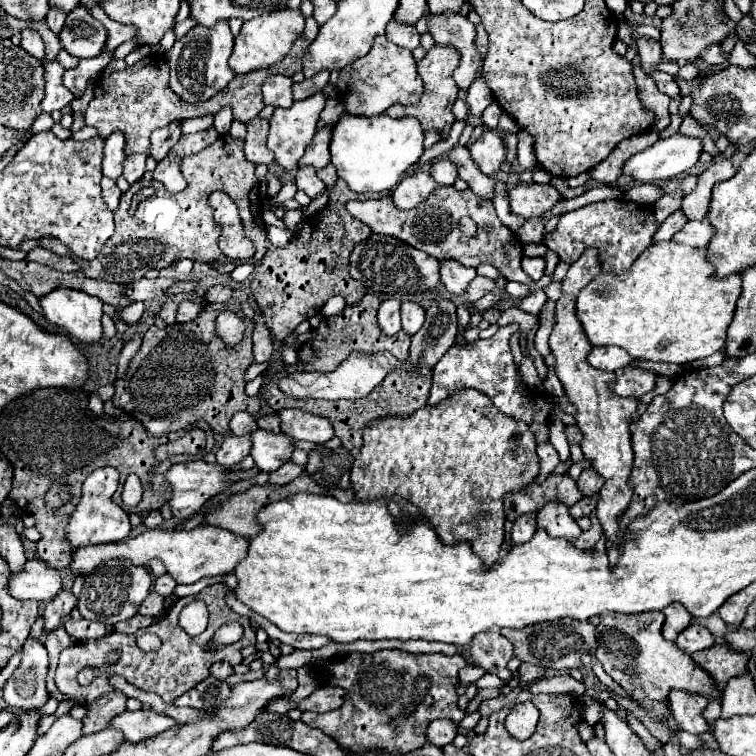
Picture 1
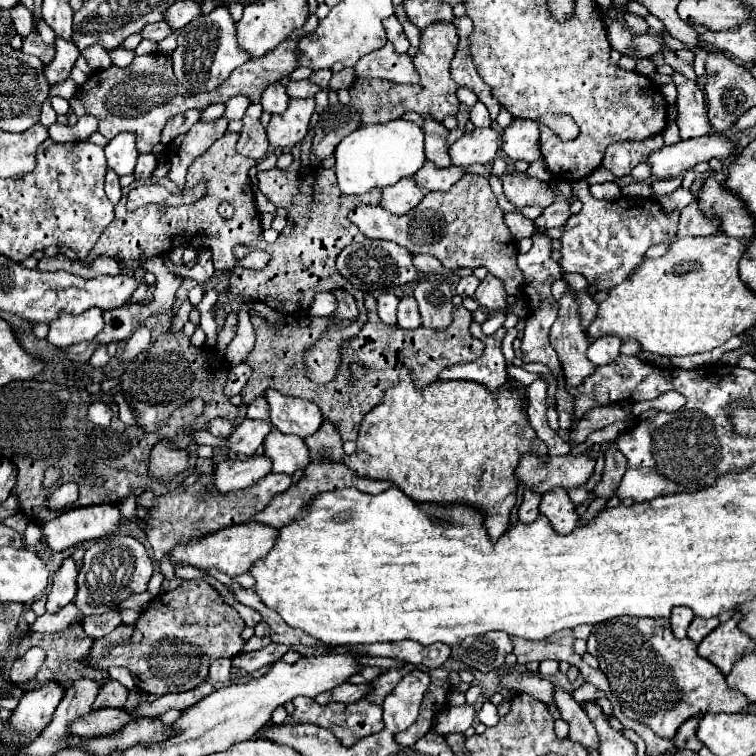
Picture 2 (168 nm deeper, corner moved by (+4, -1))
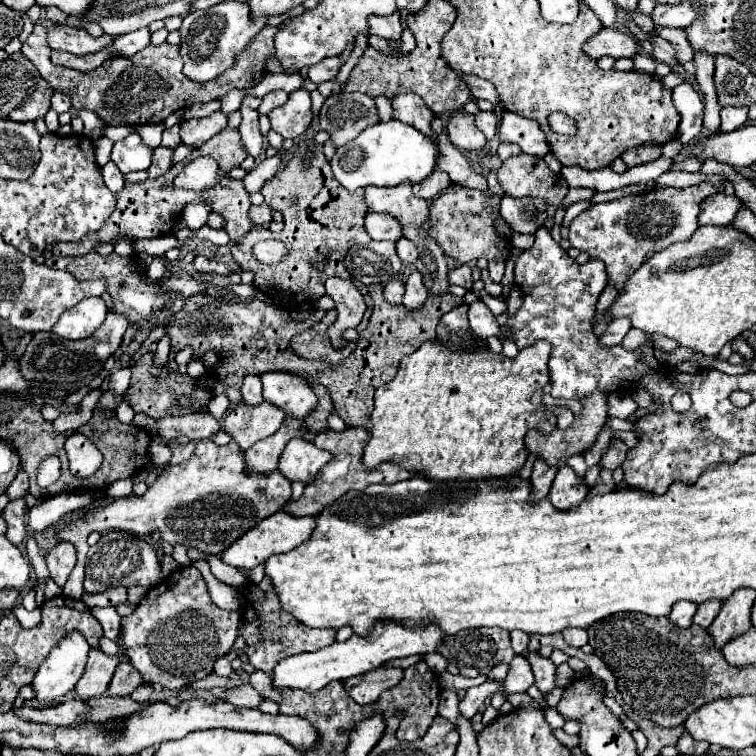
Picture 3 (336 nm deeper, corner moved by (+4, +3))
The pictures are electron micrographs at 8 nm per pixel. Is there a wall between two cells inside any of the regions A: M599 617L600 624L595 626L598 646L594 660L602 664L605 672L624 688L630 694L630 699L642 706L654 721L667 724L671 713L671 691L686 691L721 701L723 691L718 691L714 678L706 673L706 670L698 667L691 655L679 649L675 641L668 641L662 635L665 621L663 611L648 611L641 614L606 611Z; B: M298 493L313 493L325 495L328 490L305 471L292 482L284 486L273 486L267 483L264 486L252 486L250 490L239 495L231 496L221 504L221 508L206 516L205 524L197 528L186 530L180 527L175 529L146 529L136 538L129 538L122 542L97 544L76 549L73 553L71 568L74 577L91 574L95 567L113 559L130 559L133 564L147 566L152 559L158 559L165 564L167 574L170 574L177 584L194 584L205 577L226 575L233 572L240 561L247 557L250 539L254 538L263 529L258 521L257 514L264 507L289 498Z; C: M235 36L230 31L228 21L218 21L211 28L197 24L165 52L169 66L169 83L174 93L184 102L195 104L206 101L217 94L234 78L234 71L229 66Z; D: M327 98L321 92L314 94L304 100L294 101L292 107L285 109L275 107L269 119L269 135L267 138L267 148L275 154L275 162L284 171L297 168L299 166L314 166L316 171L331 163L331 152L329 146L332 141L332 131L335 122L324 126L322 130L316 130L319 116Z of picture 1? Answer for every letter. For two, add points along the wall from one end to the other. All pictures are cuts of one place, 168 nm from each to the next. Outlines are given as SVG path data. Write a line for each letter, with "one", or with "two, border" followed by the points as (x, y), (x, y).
A: one
B: two, border (205, 524), (210, 523), (224, 527), (249, 539)
C: one
D: two, border (317, 131), (305, 147), (298, 161), (299, 165)

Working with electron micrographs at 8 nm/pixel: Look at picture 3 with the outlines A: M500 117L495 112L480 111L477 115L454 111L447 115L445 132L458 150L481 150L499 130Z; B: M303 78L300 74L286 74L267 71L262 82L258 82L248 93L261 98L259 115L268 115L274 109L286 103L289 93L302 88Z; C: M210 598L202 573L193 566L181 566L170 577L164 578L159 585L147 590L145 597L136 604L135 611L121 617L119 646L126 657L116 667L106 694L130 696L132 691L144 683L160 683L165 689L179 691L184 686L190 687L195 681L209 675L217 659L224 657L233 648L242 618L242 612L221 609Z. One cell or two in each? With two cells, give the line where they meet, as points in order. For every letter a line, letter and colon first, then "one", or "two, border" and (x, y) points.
A: two, border (475, 115), (474, 122), (487, 139)
B: two, border (288, 94), (281, 89), (276, 89), (271, 90), (261, 98)
C: two, border (126, 656), (135, 669), (145, 682)

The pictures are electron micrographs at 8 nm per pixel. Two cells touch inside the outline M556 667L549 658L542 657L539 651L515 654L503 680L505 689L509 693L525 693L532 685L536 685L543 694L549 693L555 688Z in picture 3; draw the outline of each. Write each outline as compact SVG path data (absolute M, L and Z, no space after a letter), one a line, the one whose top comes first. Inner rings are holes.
M532 651L523 654L532 668L535 685L543 694L549 693L555 688L556 667L555 663L546 657L542 657L539 651Z
M515 654L509 663L509 671L503 682L509 693L525 693L535 685L531 665L523 655Z

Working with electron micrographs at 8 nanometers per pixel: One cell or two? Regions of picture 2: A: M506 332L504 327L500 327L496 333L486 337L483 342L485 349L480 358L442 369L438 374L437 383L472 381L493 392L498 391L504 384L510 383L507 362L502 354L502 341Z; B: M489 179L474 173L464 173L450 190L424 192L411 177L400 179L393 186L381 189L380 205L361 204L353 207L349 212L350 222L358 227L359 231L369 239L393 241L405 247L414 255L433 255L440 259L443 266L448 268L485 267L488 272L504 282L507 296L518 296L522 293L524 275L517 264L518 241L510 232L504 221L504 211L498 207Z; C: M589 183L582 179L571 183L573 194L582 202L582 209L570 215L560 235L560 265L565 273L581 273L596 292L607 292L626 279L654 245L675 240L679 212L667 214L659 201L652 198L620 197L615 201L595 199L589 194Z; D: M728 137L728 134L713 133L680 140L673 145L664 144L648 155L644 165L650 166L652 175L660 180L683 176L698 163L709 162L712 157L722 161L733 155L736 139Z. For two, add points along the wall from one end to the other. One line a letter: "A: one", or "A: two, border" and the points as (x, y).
A: one
B: two, border (425, 192), (415, 206), (401, 215), (393, 214), (383, 206), (380, 206)
C: one
D: one

